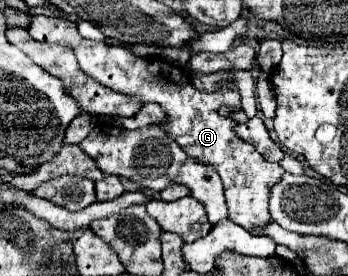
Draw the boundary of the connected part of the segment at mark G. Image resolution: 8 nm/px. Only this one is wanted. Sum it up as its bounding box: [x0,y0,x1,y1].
[28,16,284,234]

